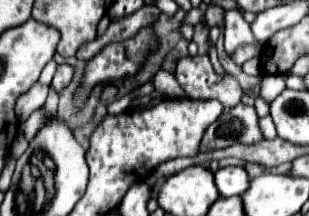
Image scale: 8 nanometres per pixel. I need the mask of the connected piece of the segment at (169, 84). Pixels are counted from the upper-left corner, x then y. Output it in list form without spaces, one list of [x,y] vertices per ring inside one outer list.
[[[159,71],[157,75],[155,75],[155,79],[153,79],[153,85],[155,85],[155,89],[157,91],[161,91],[161,93],[165,93],[165,95],[169,95],[169,97],[187,97],[187,93],[181,89],[181,85],[177,83],[177,79],[171,75],[171,73],[167,73],[167,71]]]

